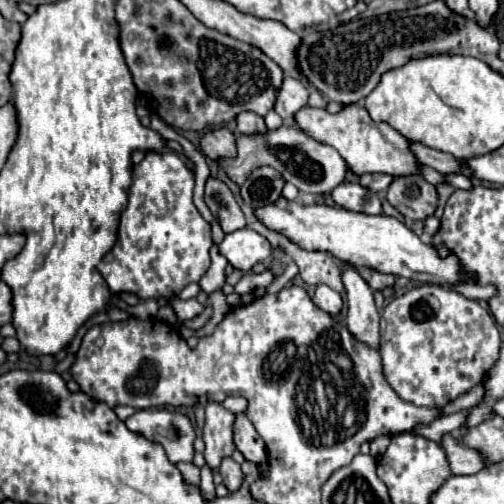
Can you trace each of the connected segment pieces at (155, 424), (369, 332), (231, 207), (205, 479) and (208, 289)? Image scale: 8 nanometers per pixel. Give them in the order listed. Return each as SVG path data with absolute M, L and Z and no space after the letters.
M141 409L125 421L127 429L143 435L153 443L161 443L171 463L193 461L195 427L191 419L170 409Z
M345 269L341 273L341 281L347 291L347 329L369 347L379 347L379 313L373 301L373 291L365 283L365 279L355 269Z
M209 177L205 185L205 203L211 209L211 213L217 217L223 233L233 233L237 229L245 227L243 211L239 209L237 201L233 199L229 187L221 183L219 179Z
M203 467L201 469L201 483L199 487L203 487L203 495L207 495L207 499L211 499L211 495L215 495L215 485L213 485L213 477L211 477L211 469Z
M213 247L213 251L211 251L211 267L207 269L207 273L203 275L203 279L199 281L201 289L207 295L211 295L213 291L217 291L217 289L223 287L223 283L225 283L225 273L223 273L225 265L227 265L227 259L219 255L217 247Z

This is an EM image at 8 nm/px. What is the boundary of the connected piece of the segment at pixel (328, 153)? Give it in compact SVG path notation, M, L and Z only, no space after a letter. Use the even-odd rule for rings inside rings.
M283 123L279 129L273 129L267 133L255 133L255 135L239 135L237 133L235 145L237 145L237 155L217 159L217 163L227 173L227 177L231 181L235 181L237 185L243 185L253 169L257 169L261 165L269 165L269 167L277 169L285 177L285 181L293 183L299 191L329 193L339 183L343 183L345 173L347 173L345 161L333 147L307 137L293 123Z

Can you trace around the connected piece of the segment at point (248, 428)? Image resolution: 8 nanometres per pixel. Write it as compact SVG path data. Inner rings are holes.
M245 413L235 415L235 447L243 453L245 459L255 461L255 463L265 463L267 461L267 451L263 439L259 439L253 423L247 419Z

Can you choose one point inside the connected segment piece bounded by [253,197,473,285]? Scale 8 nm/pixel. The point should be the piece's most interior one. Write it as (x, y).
(377, 241)

